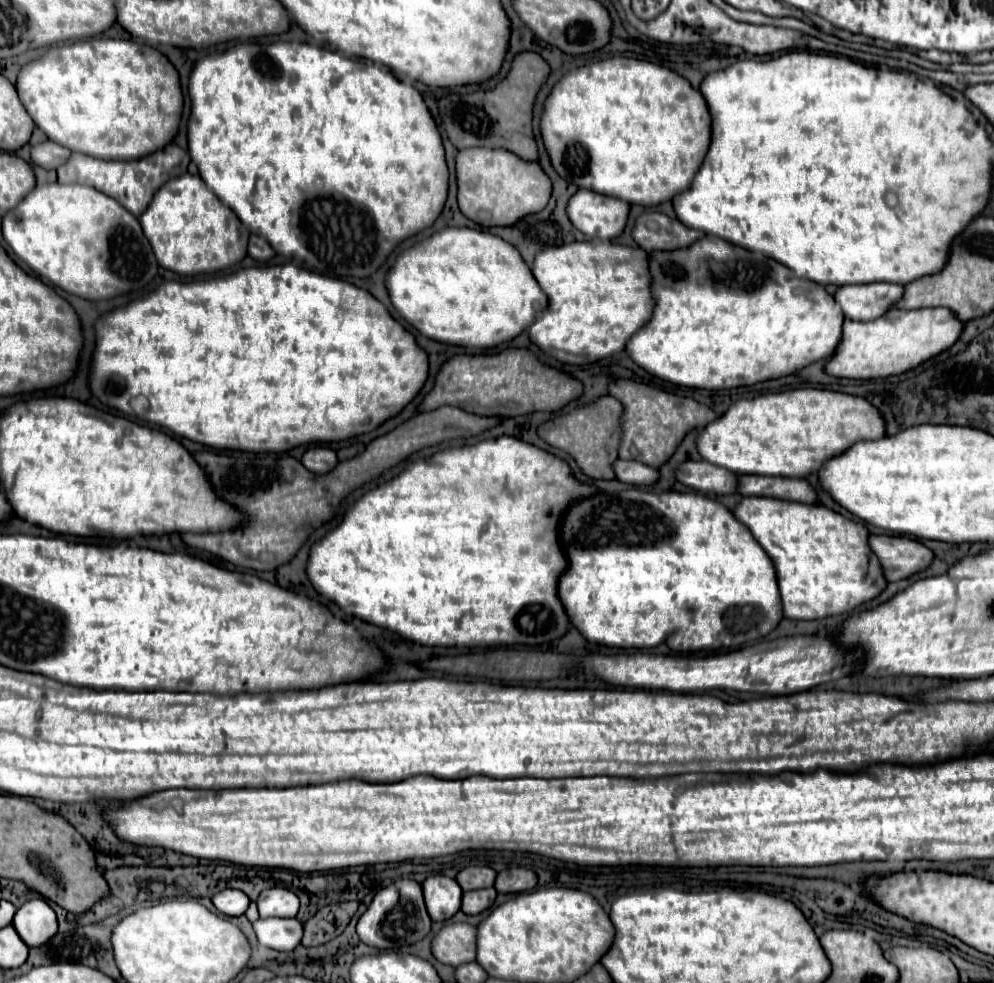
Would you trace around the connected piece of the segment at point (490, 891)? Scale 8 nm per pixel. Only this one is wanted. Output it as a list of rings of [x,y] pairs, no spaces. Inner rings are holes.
[[[484,888],[484,890],[474,890],[474,892],[464,892],[462,898],[462,912],[476,916],[480,912],[484,912],[486,908],[490,908],[494,904],[496,898],[496,890],[494,888]]]

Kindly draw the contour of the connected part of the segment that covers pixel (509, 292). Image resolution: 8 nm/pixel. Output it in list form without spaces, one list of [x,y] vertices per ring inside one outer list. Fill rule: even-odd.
[[[444,228],[416,244],[412,250],[404,250],[388,272],[386,286],[394,308],[424,336],[444,344],[478,350],[496,348],[502,342],[514,340],[524,328],[538,320],[540,310],[544,312],[548,308],[548,296],[534,280],[534,274],[520,252],[500,236],[470,228]]]

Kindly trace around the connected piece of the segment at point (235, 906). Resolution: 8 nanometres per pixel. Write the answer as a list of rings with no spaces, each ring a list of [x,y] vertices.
[[[222,890],[212,898],[212,904],[226,916],[242,916],[250,904],[242,890]]]

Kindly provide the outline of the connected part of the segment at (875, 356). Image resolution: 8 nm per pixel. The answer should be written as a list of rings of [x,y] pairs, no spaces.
[[[922,308],[922,310],[890,310],[882,318],[870,322],[844,322],[844,338],[836,348],[832,360],[826,364],[826,372],[838,378],[872,380],[908,372],[918,364],[950,350],[964,330],[964,322],[958,320],[948,308]]]

